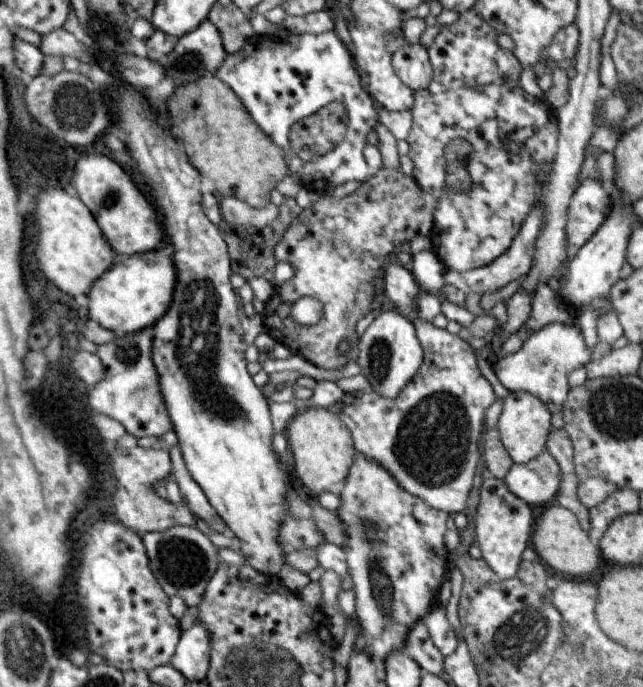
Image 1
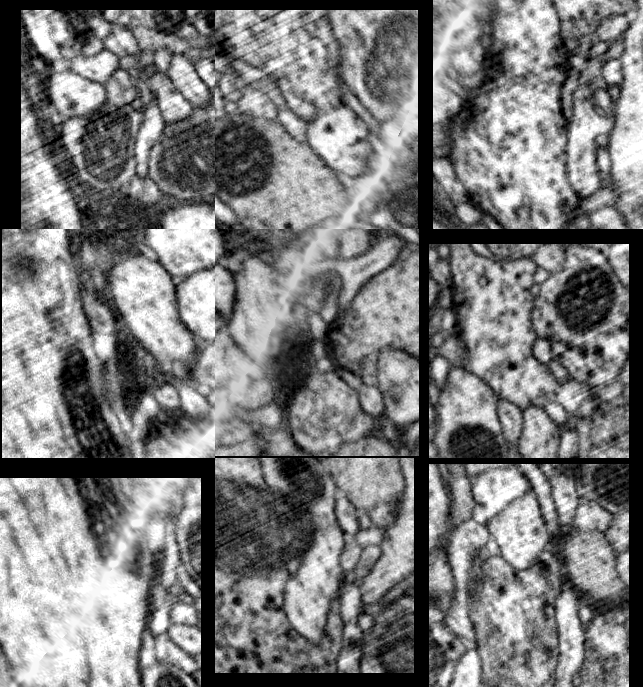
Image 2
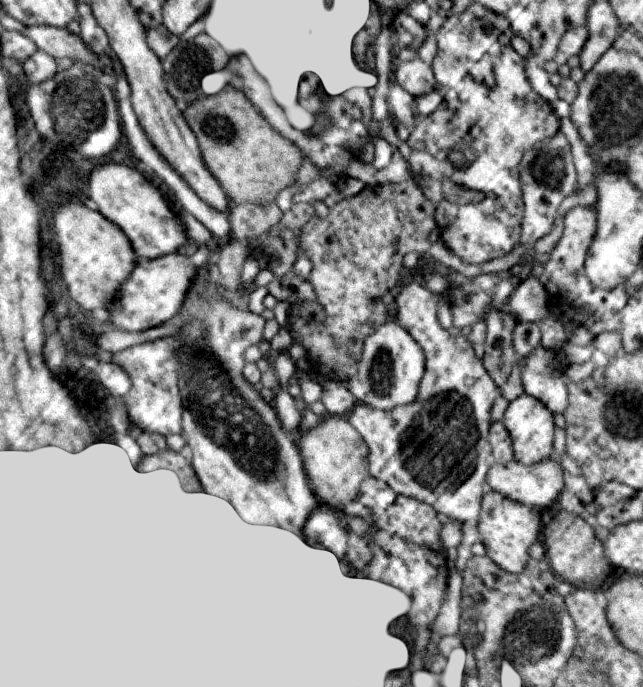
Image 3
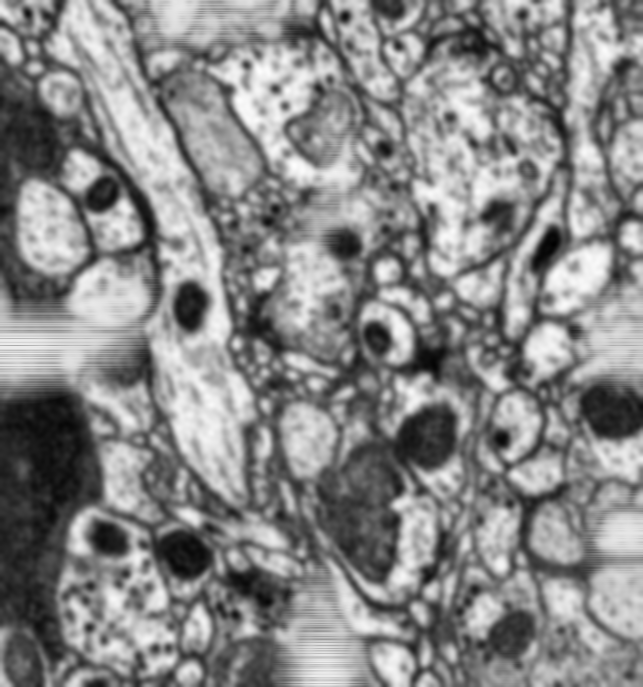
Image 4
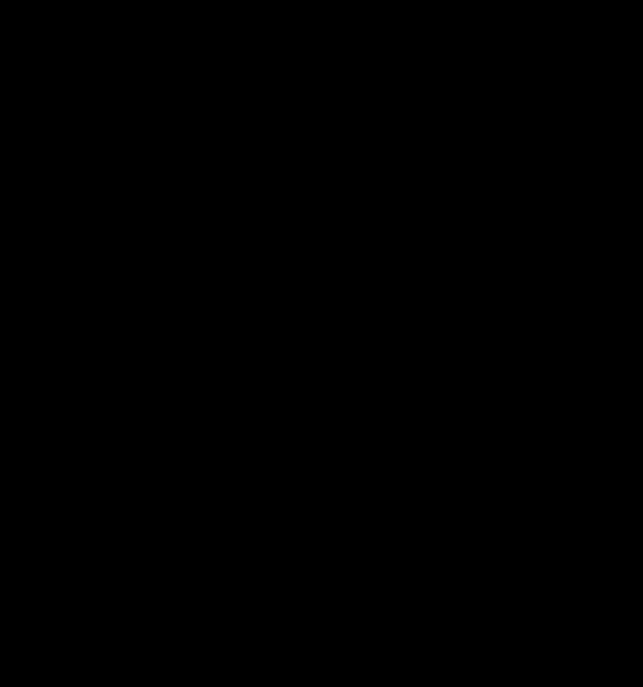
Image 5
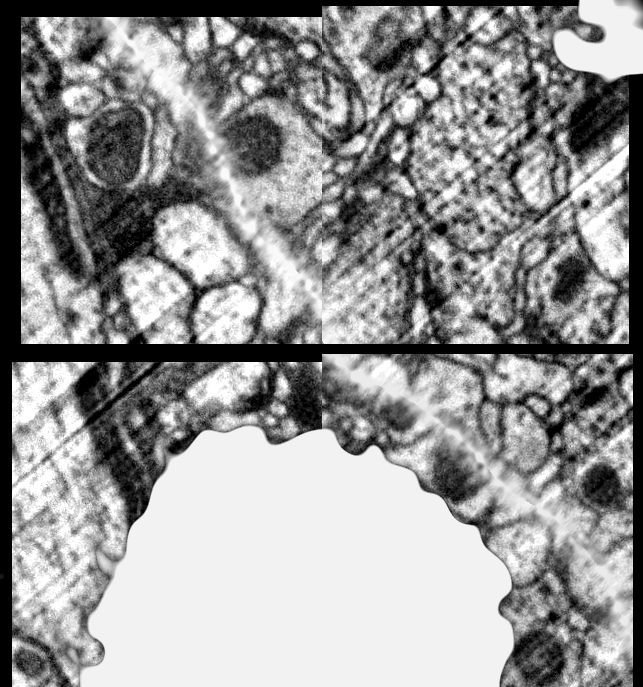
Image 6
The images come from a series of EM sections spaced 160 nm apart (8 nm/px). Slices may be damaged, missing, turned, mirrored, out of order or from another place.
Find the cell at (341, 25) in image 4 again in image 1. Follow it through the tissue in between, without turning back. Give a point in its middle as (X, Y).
(373, 16)

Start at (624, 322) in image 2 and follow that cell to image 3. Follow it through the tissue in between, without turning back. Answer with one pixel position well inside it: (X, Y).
(564, 276)

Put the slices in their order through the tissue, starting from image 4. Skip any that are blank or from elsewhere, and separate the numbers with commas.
4, 1, 3, 6, 2

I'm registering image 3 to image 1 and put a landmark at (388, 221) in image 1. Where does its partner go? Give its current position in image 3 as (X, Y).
(388, 221)

